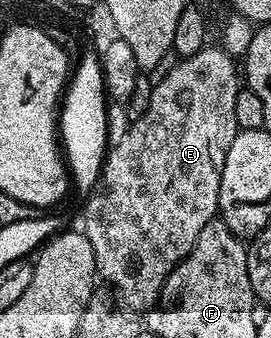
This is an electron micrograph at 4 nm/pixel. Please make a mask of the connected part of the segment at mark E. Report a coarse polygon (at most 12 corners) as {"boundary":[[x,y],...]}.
{"boundary":[[205,45],[111,143],[82,232],[147,312],[217,217],[242,78]]}

